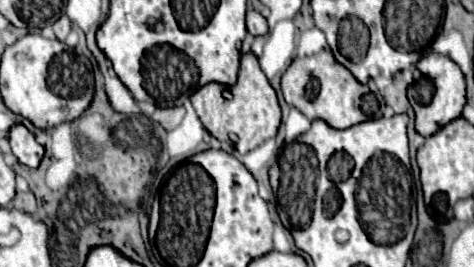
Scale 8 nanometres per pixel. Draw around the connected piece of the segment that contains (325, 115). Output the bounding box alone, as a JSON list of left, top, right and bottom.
[282,49,384,129]

